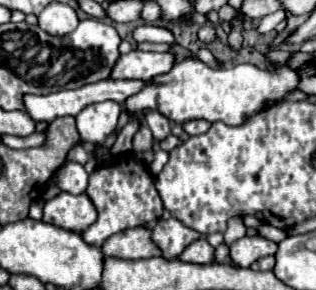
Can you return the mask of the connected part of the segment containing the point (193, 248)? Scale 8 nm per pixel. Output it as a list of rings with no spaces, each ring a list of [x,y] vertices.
[[[199,237],[185,247],[179,259],[185,263],[213,263],[213,247],[207,243],[205,237]]]

